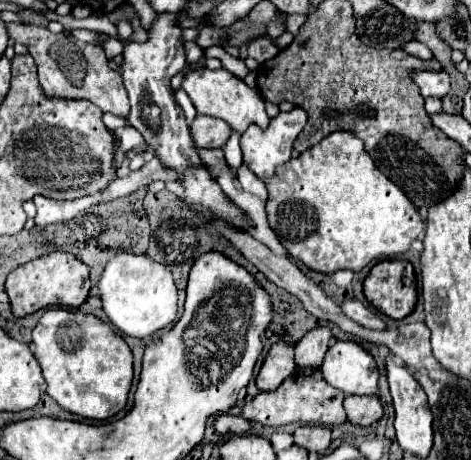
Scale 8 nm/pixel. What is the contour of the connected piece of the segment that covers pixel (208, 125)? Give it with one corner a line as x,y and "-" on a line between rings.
196,115
196,119
190,125
190,133
192,139
196,143
196,147
200,149
218,149
224,147
224,143
228,141
232,129
216,119
216,117
208,117
208,115

